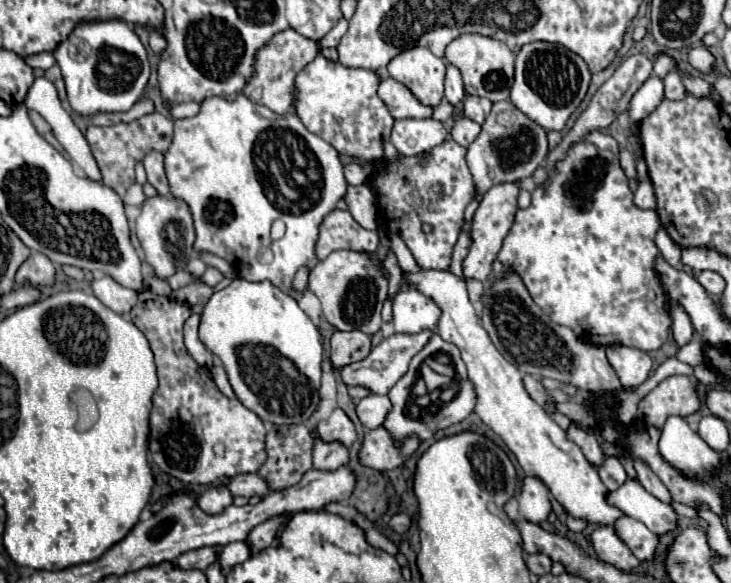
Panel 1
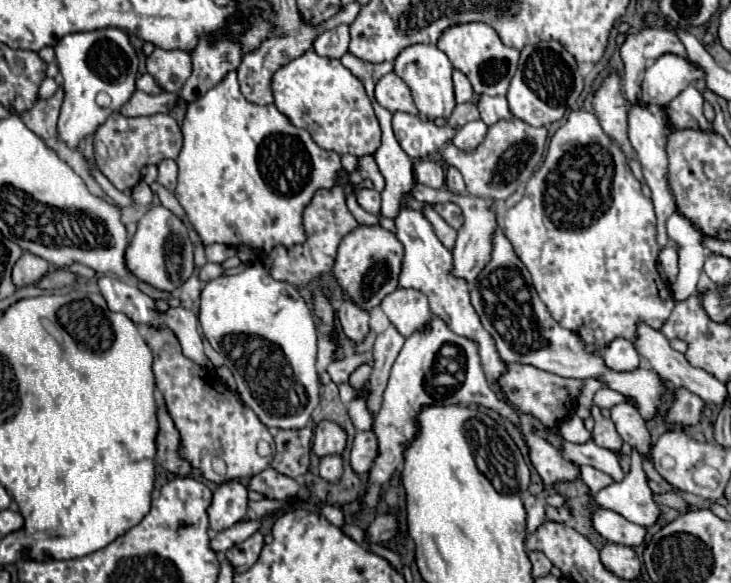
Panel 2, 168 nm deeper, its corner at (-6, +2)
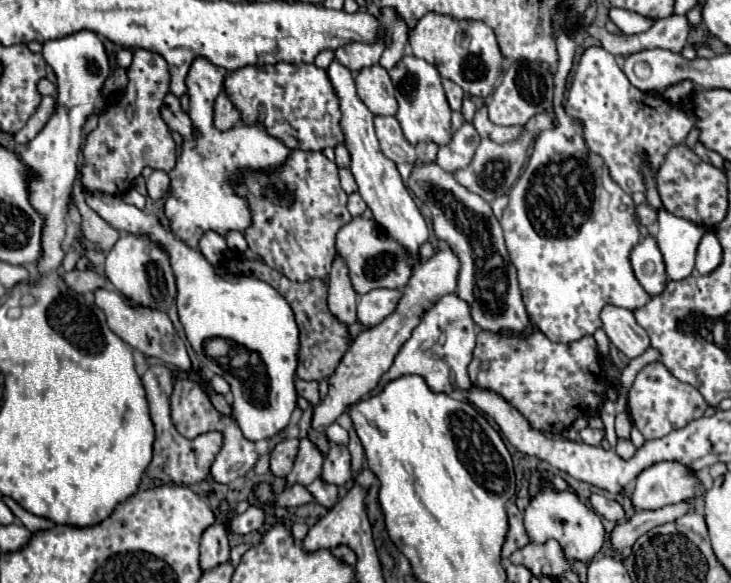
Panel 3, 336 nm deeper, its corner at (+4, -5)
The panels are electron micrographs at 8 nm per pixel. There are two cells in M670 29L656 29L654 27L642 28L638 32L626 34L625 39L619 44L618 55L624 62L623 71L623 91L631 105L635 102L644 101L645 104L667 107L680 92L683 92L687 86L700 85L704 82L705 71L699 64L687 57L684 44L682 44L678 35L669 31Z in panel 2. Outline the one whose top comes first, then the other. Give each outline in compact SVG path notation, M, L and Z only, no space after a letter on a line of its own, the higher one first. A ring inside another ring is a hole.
M642 28L626 34L626 40L619 44L618 55L624 62L623 91L631 105L641 101L641 79L647 66L666 53L687 57L680 38L669 30Z
M662 54L647 66L641 79L641 101L667 107L687 86L704 82L705 71L688 57Z

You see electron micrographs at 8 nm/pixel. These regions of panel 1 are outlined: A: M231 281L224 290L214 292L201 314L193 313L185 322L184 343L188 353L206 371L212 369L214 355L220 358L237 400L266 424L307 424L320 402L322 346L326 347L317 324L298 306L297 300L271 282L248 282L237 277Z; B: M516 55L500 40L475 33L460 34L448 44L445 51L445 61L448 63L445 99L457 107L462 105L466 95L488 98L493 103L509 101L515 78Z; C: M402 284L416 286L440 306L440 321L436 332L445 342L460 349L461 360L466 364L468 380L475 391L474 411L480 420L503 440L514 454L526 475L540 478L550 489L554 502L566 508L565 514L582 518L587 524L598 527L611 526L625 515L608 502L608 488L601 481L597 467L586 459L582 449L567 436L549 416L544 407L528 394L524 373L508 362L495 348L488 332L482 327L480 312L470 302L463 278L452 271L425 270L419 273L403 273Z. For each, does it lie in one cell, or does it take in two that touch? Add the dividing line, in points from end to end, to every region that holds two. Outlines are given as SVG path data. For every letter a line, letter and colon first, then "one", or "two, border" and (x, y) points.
A: two, border (201, 314), (198, 324), (198, 336), (213, 355)
B: two, border (448, 64), (451, 63), (461, 73), (463, 90), (466, 94)
C: one

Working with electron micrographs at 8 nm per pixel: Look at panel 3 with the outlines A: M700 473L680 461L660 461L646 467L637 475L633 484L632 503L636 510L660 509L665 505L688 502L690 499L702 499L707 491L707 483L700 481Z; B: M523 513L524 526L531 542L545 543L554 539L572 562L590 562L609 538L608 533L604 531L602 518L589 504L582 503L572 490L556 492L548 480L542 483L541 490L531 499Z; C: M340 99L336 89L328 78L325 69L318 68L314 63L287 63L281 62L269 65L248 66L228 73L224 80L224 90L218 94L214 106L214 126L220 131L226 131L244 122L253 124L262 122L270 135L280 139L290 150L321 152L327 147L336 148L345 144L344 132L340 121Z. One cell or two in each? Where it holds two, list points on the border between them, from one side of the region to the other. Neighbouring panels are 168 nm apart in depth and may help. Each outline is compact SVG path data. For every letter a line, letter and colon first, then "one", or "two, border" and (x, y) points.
A: one
B: one
C: two, border (225, 89), (227, 97), (240, 113), (241, 121)

